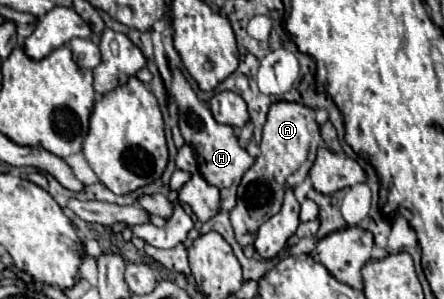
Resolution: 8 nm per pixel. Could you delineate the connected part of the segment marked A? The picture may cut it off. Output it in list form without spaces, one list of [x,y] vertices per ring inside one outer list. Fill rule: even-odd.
[[[276,101],[270,105],[260,141],[262,155],[244,173],[238,187],[238,203],[230,211],[230,221],[240,247],[250,245],[256,239],[256,229],[268,217],[280,211],[286,187],[296,187],[300,181],[304,181],[316,159],[320,139],[320,125],[316,123],[316,111],[312,107],[300,105],[296,101]]]

